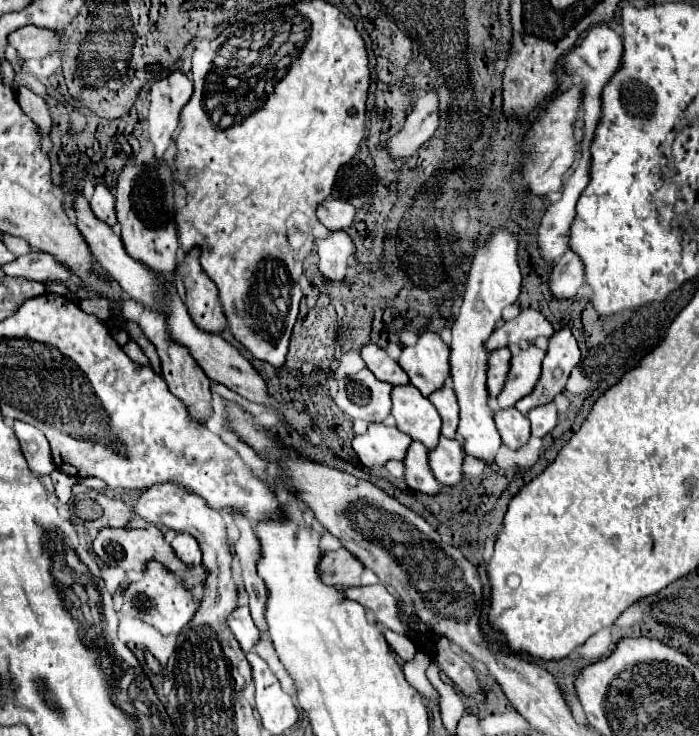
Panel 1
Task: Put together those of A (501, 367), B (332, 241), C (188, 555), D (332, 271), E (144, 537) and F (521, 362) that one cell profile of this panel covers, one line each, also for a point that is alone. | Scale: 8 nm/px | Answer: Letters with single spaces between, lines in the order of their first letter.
A
B D
C
E
F

